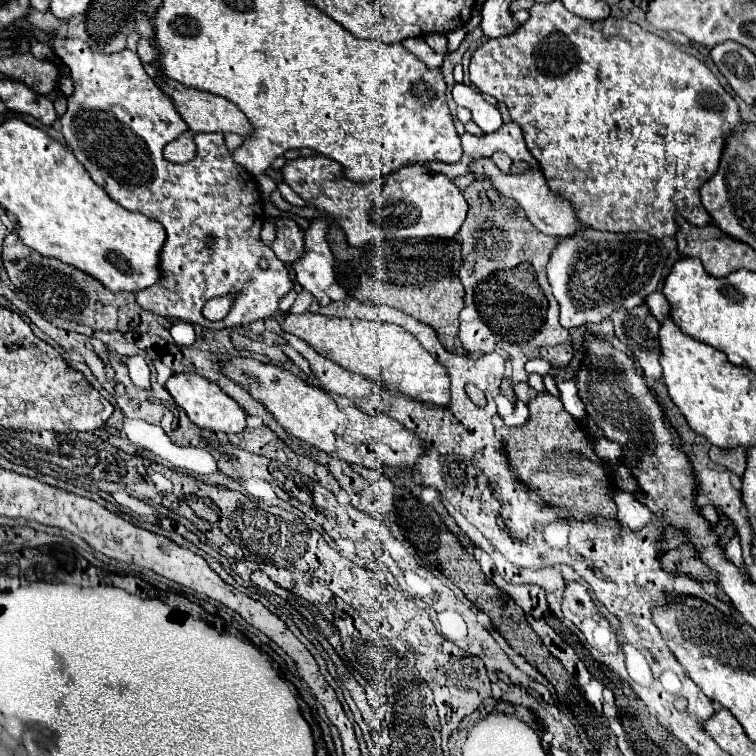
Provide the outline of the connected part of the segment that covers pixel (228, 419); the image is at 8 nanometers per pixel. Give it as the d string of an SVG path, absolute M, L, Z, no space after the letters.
M173 374L165 388L169 390L169 394L173 396L175 404L181 406L189 420L203 428L203 430L211 430L211 432L227 432L227 434L233 434L233 432L243 432L245 428L245 412L243 408L231 398L227 396L217 384L205 380L203 376L197 376L197 374Z

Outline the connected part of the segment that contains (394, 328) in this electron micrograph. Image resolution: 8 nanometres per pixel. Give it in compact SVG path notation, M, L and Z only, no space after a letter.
M287 314L281 328L299 336L321 356L337 362L349 372L357 372L377 384L387 384L399 390L403 396L417 402L431 402L435 406L449 406L449 376L445 368L429 356L429 352L401 326L385 322L359 322L327 318L321 314Z

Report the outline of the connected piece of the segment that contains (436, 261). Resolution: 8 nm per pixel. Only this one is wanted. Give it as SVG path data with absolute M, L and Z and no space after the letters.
M337 226L331 228L329 240L335 254L337 282L351 298L357 298L363 304L387 304L413 316L415 320L431 324L449 352L463 352L459 342L459 312L463 308L465 290L461 278L457 276L461 268L461 242L409 238L377 240L361 248L353 248L345 240L345 232Z

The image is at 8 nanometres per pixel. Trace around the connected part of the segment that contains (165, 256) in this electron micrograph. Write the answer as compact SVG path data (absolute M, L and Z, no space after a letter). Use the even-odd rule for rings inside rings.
M61 36L53 38L51 48L63 60L63 64L69 66L73 78L73 94L67 98L67 112L61 116L61 132L69 150L117 204L131 212L141 212L159 220L167 230L167 242L159 260L159 282L147 290L137 292L137 304L159 316L181 318L191 324L201 324L215 330L227 326L247 326L255 320L277 314L279 302L293 288L293 282L289 280L285 264L259 238L265 220L263 200L253 176L233 162L231 152L225 148L223 134L195 134L195 144L201 152L201 158L193 160L191 166L173 166L163 158L163 148L187 132L189 126L185 120L181 120L177 108L173 108L173 100L169 100L169 96L165 96L165 92L161 92L161 88L157 88L157 84L147 76L137 52L129 48L115 54L93 52L83 40ZM209 238L215 238L215 246L209 244ZM263 258L267 260L265 270L259 266ZM229 294L235 296L229 314L219 322L207 320L203 316L203 306L207 300Z

